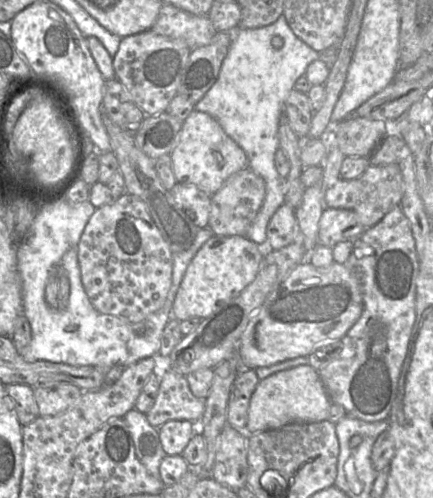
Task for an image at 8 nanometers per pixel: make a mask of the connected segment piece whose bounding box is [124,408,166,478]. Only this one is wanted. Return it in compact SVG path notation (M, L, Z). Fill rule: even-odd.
M135 408L124 416L124 420L134 443L136 457L151 475L158 478L161 461L166 456L158 429L148 422L146 414Z

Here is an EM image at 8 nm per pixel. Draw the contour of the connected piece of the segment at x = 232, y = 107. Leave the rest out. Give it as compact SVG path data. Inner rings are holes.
M284 15L268 26L254 29L238 28L230 32L233 32L233 39L218 78L195 105L195 110L209 114L220 124L224 132L247 155L248 168L265 181L266 195L263 204L246 234L246 237L258 246L265 247L267 225L277 209L285 203L282 178L277 173L274 163L275 153L280 147L278 129L284 101L294 89L295 82L305 75L310 63L322 58L329 66L332 64L333 57L339 51L339 43L325 50L321 57L319 52L293 33ZM274 36L283 40L280 50L271 45Z

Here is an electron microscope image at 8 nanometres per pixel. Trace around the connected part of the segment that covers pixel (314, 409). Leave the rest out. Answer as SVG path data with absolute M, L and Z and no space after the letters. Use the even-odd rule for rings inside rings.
M299 365L279 371L259 381L250 399L246 429L240 432L248 438L291 423L322 422L329 416L331 403L318 371L312 366Z

